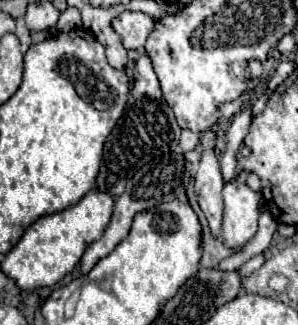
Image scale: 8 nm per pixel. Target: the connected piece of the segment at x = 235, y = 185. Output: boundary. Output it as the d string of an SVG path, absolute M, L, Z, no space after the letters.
M242 170L238 176L234 176L230 182L224 184L224 224L222 224L222 240L228 248L240 248L244 246L258 230L258 216L256 214L256 198L260 202L260 194L256 194L254 190L250 190L246 186L246 176L248 170Z

